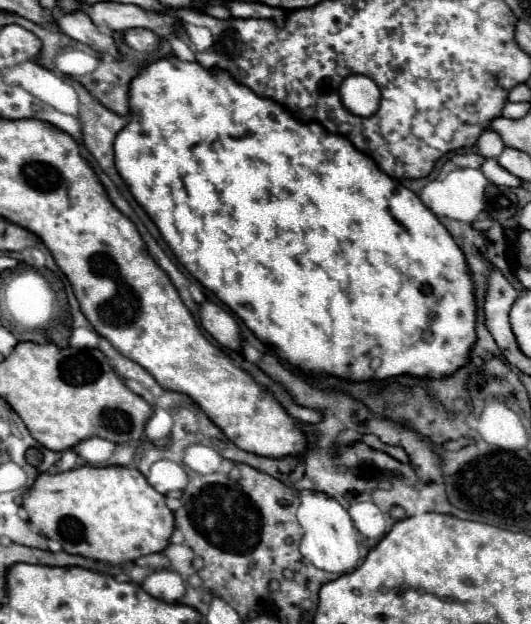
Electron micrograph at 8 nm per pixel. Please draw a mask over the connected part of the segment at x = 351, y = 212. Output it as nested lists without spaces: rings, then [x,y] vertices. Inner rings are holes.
[[[176,55],[150,61],[140,69],[134,81],[130,81],[130,107],[132,119],[122,131],[118,131],[114,141],[118,173],[134,199],[152,217],[162,237],[166,233],[166,243],[176,259],[208,291],[224,301],[258,339],[270,345],[278,359],[284,359],[308,373],[330,373],[352,381],[366,381],[372,377],[386,379],[404,373],[440,379],[466,365],[470,347],[476,341],[476,301],[464,253],[434,213],[422,205],[416,193],[382,173],[374,159],[354,149],[346,137],[326,133],[326,129],[316,121],[294,121],[282,105],[268,97],[258,97],[252,89],[246,89],[246,85],[238,85],[230,73],[222,73],[222,69],[202,69],[200,63],[180,61]],[[136,113],[142,113],[142,123],[138,123]]]

